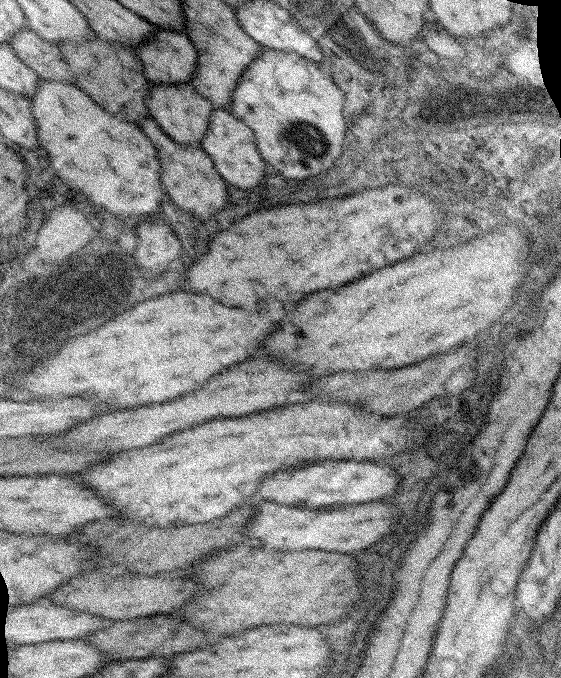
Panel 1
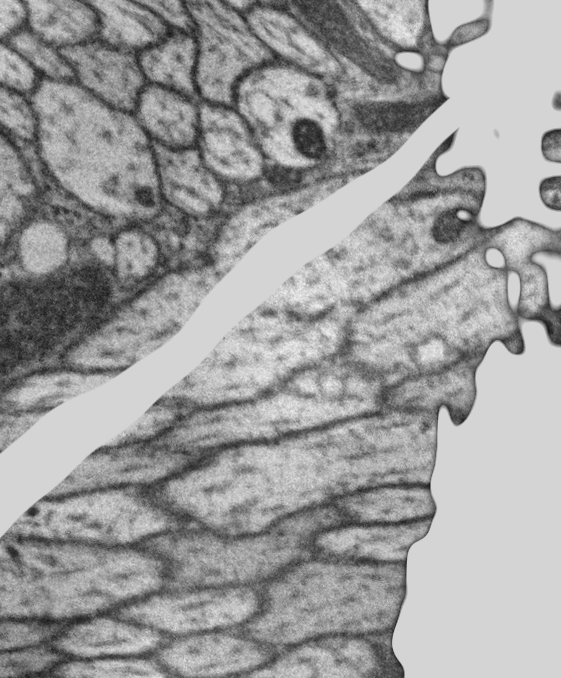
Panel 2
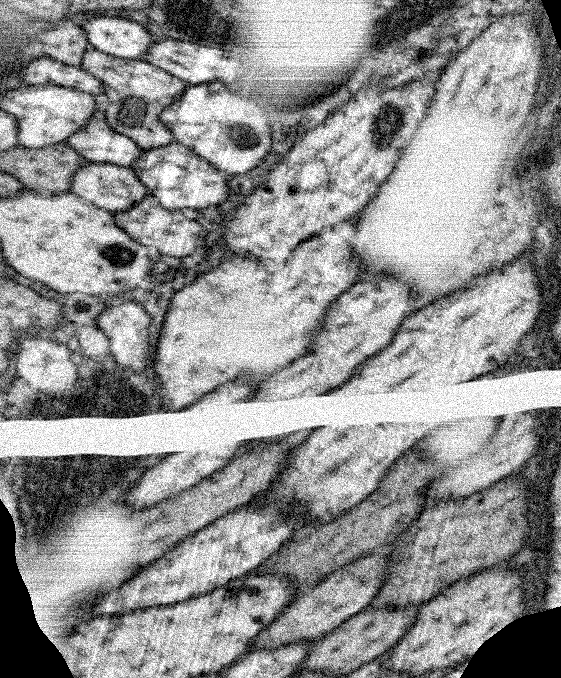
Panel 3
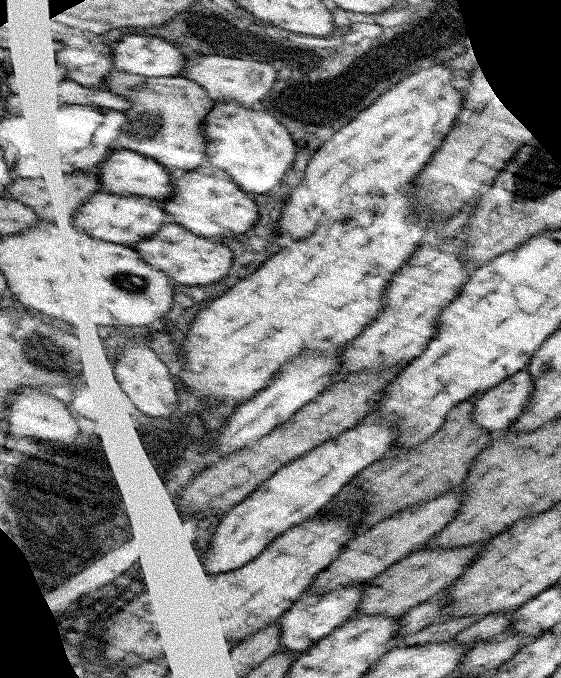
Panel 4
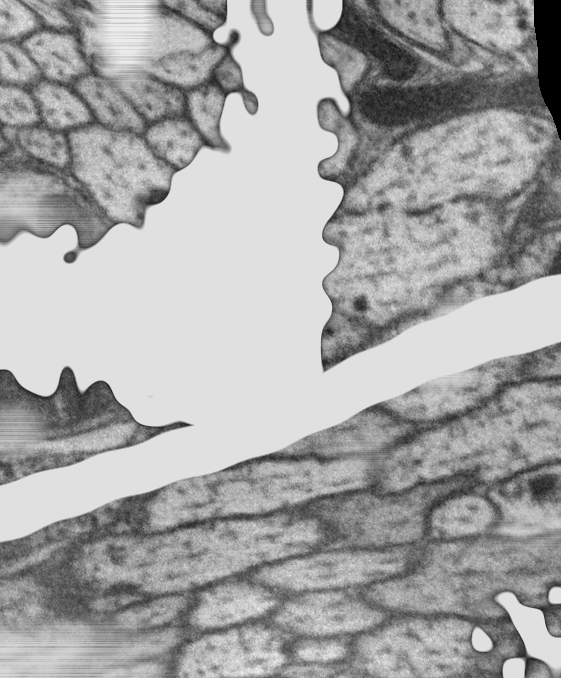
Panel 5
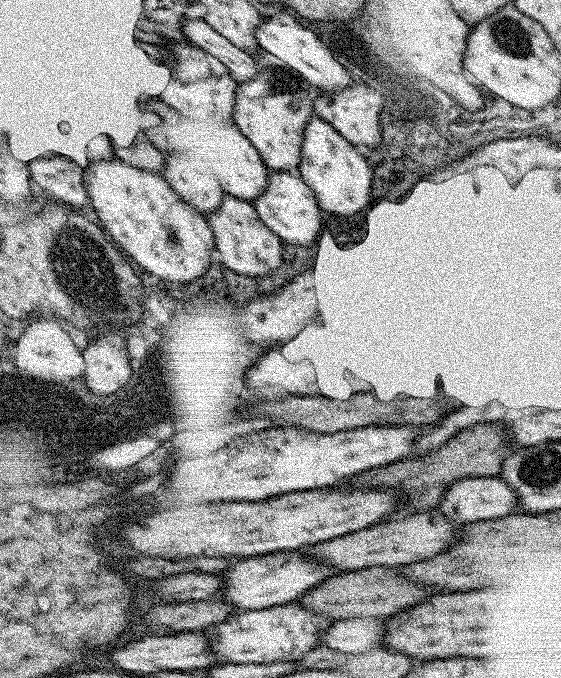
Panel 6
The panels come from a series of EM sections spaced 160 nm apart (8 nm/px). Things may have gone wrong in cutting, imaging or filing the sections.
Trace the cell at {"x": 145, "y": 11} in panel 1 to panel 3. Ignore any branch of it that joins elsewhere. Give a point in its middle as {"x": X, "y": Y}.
{"x": 44, "y": 71}

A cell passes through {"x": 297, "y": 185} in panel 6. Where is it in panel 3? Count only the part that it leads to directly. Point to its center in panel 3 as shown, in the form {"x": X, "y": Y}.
{"x": 183, "y": 179}

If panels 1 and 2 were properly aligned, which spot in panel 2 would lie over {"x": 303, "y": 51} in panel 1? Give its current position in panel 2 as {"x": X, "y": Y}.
{"x": 300, "y": 47}

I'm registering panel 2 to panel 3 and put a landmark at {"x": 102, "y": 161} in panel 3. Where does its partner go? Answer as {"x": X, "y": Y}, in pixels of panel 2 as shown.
{"x": 173, "y": 103}

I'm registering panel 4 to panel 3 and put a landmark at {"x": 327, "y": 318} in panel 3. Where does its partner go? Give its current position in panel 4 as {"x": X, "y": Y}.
{"x": 351, "y": 321}

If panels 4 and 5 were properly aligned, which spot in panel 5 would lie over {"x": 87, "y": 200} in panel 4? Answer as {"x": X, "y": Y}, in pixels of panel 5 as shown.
{"x": 157, "y": 105}

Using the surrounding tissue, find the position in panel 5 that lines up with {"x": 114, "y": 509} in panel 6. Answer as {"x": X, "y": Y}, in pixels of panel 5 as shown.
{"x": 121, "y": 533}

